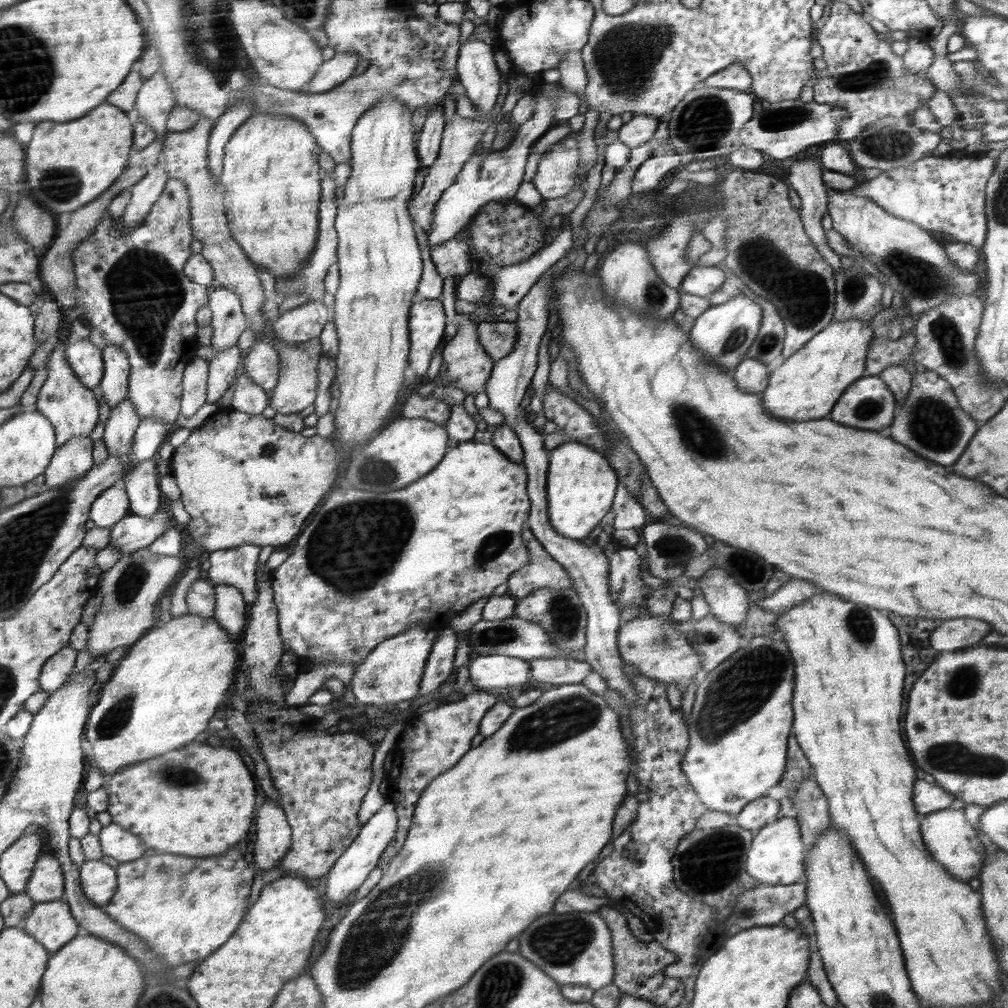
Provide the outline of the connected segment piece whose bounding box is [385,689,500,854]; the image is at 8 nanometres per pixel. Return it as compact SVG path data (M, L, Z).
M480 689L480 692L466 694L462 700L442 703L440 706L424 712L413 719L413 724L404 731L402 742L399 746L400 759L386 772L388 789L385 794L387 802L395 803L397 806L398 820L397 836L392 842L396 848L396 854L404 846L404 839L409 834L410 825L417 810L418 801L429 784L440 777L446 770L452 769L458 764L470 750L472 738L478 734L481 728L480 722L484 720L486 710L493 708L500 698L496 700L489 691Z

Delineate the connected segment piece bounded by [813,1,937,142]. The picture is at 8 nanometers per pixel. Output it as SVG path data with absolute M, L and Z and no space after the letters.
M844 2L828 8L828 18L818 30L818 45L822 47L826 68L813 83L813 101L846 110L837 131L837 142L854 141L865 128L882 118L900 118L917 108L928 107L937 88L925 75L907 74L904 58L890 50L891 39L880 42L860 13L856 14Z

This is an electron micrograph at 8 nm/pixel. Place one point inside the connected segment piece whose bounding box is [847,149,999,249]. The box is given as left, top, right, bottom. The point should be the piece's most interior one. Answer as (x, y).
(946, 196)

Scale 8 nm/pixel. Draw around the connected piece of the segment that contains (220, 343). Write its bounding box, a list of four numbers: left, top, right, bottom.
[210,286,248,350]

